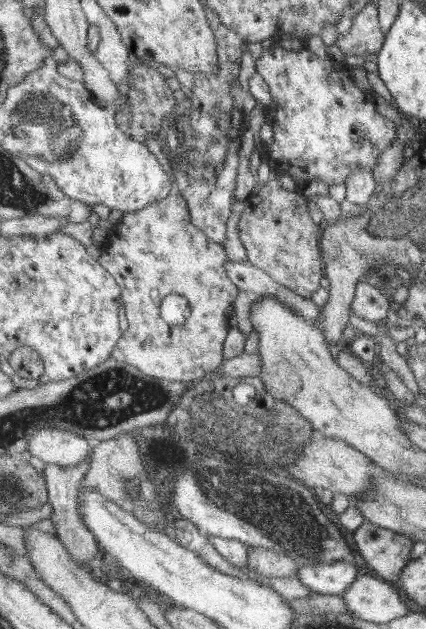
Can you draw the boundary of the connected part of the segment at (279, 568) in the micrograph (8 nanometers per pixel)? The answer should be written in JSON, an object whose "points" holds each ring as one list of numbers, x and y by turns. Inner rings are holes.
{"points":[[249,548,250,568,268,577,297,577,300,567,289,555,278,553,274,549]]}

